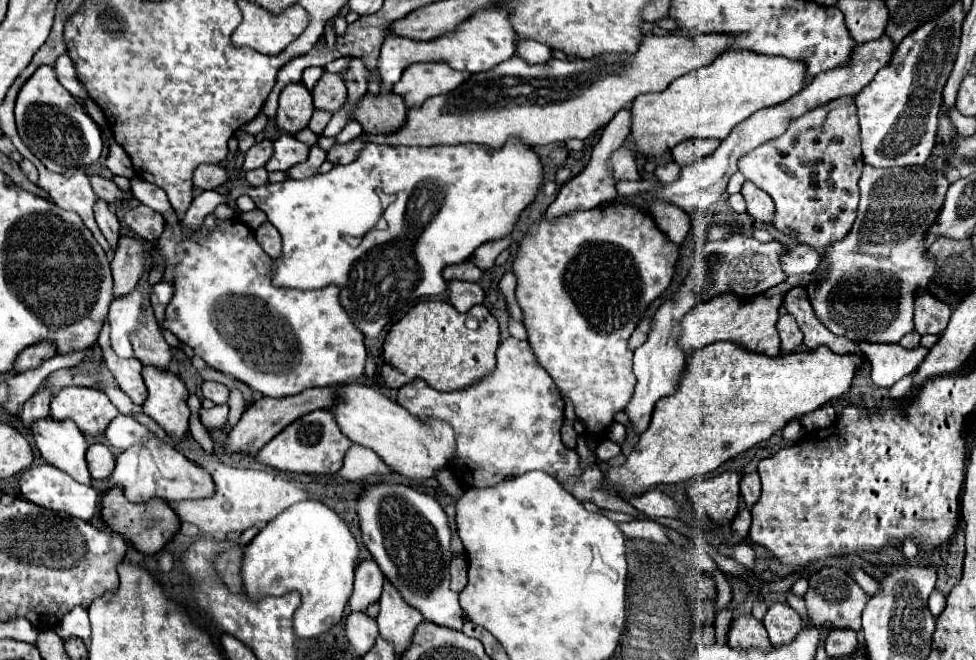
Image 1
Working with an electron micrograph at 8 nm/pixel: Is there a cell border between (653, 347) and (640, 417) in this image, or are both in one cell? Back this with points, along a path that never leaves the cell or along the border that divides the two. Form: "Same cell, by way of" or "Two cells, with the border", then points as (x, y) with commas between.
Same cell, by way of (653, 393)

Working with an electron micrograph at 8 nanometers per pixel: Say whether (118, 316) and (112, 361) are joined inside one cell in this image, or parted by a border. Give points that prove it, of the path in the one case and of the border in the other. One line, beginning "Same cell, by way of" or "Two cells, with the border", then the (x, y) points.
Two cells, with the border (108, 319), (111, 328), (110, 341), (112, 350), (114, 350), (114, 352), (118, 356), (121, 356), (125, 359), (134, 357)

